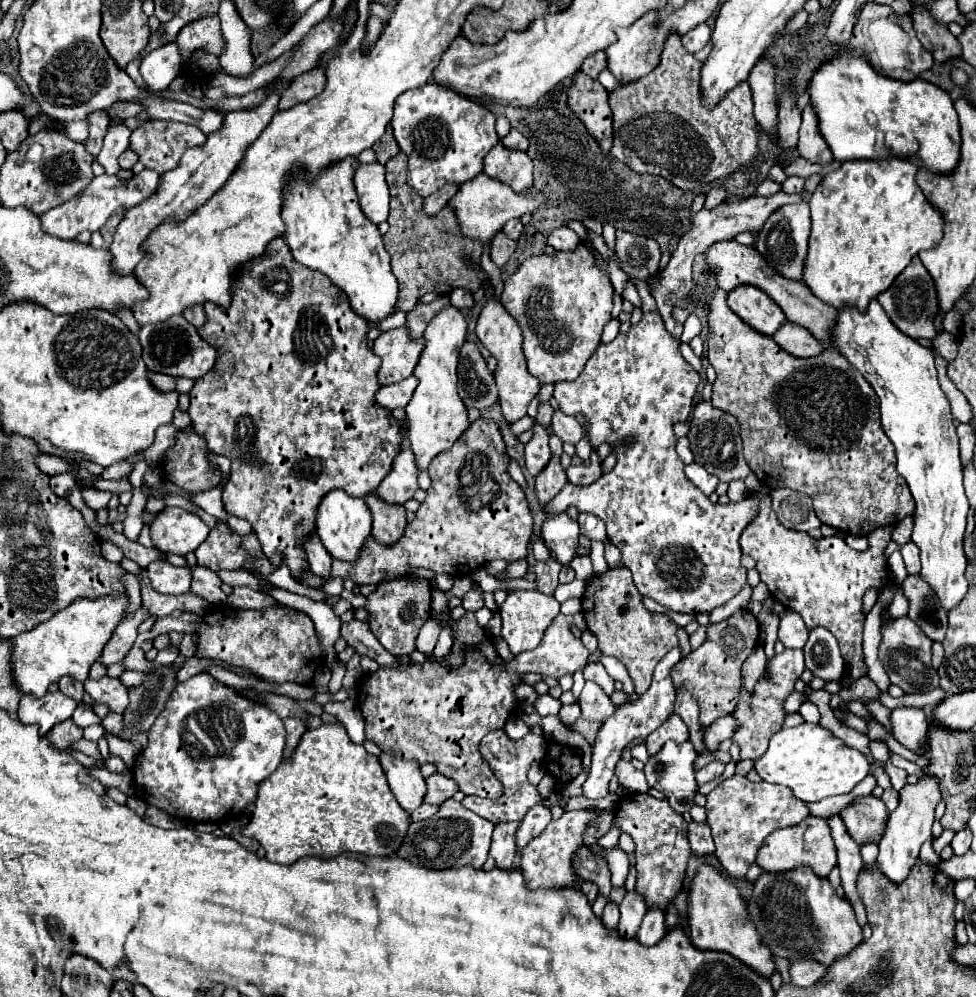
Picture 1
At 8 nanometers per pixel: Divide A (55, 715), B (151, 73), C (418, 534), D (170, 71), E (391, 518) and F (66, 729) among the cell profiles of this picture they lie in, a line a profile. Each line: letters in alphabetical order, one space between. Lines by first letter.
A
B D
C
E
F

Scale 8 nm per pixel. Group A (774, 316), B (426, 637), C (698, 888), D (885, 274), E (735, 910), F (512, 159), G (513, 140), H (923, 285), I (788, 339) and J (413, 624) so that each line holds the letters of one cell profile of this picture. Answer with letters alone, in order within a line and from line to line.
A
B
C E
D
F
G
H
I
J

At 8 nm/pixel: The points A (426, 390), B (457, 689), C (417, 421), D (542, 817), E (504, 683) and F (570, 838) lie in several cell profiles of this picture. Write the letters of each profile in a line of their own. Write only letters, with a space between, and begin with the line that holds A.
A C
B E
D
F

